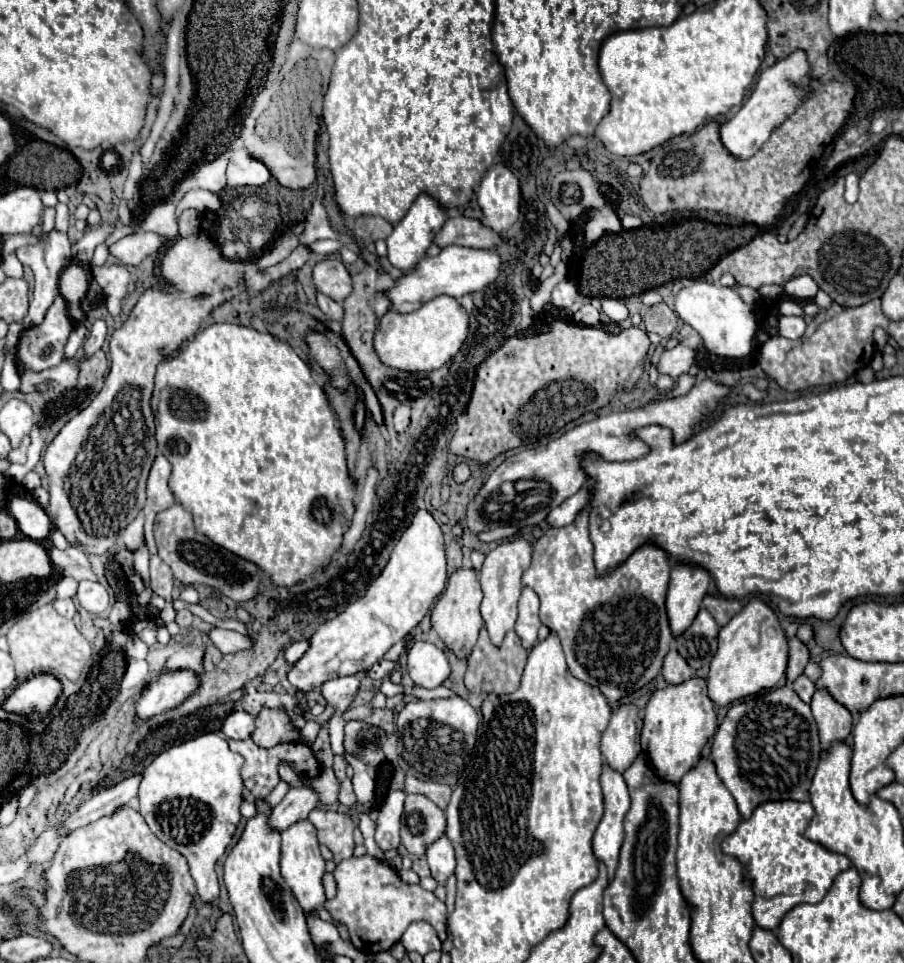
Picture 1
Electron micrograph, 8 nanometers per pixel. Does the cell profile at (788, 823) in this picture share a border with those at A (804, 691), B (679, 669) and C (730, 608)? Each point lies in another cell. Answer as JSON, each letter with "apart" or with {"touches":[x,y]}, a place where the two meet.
{"A":"apart","B":"apart","C":"apart"}

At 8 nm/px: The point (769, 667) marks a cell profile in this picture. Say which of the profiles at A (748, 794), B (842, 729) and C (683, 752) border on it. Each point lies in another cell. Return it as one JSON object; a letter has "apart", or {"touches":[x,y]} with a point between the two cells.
{"A":{"touches":[755,694]},"B":"apart","C":{"touches":[707,694]}}

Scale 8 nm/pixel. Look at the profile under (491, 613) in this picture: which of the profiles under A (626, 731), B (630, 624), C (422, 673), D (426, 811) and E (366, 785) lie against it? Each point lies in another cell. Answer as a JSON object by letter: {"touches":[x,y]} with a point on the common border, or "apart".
{"A":"apart","B":{"touches":[527,567]},"C":"apart","D":"apart","E":"apart"}

